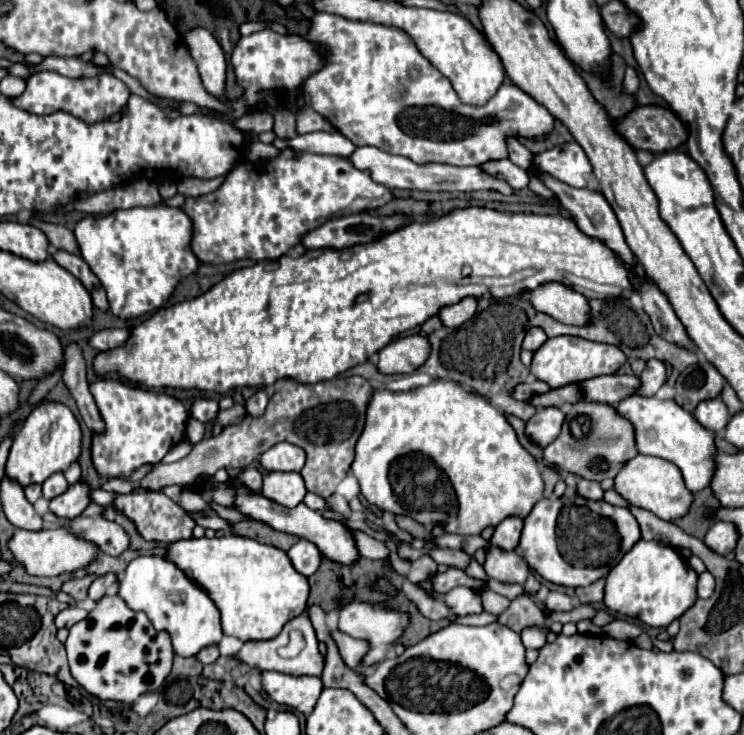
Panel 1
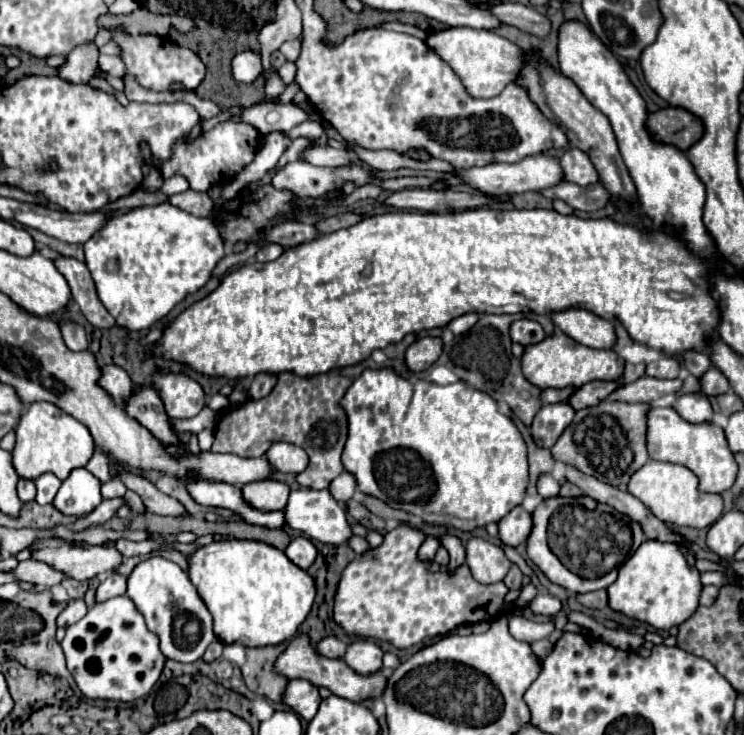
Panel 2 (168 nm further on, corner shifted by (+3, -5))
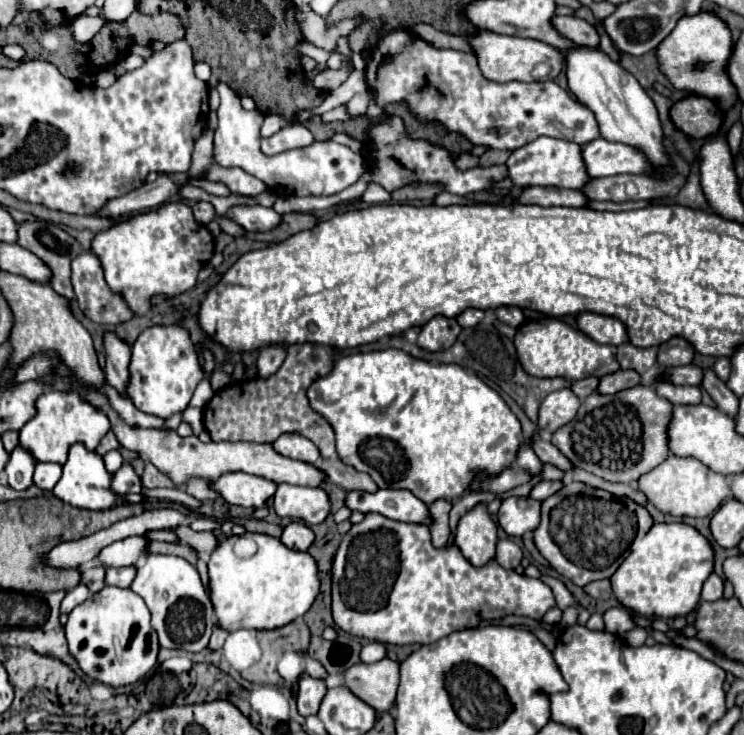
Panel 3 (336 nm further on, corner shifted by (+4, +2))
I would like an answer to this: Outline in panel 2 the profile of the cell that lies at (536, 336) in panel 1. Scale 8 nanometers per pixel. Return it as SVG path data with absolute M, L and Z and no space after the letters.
M517 319L511 323L511 339L521 345L539 343L545 337L543 327L533 319Z

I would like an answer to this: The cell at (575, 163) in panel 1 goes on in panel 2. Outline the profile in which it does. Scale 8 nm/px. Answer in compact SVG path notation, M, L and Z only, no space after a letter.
M571 147L561 155L559 161L561 161L561 167L565 171L565 181L577 183L581 187L599 181L599 173L585 151Z

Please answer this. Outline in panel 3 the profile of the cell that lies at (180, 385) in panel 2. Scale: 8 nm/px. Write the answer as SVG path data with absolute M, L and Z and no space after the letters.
M178 324L146 328L132 346L132 384L128 384L128 398L148 414L168 418L182 412L202 378L204 372L190 336Z

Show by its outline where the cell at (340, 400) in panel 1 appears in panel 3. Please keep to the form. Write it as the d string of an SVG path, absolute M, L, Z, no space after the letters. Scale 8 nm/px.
M294 344L288 346L286 360L280 370L268 380L254 378L240 380L232 386L222 388L214 394L214 398L204 408L204 428L214 442L230 440L230 442L274 442L282 432L302 434L312 440L320 450L322 458L336 456L336 438L332 426L318 412L310 408L310 400L306 396L308 388L314 380L320 380L332 372L334 364L326 346L318 344Z

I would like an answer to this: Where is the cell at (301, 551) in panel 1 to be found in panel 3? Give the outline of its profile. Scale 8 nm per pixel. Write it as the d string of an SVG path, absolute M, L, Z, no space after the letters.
M290 522L290 524L284 528L280 540L282 540L282 544L288 546L290 550L306 552L306 550L312 546L312 542L314 542L314 532L312 532L306 524L302 524L302 522Z

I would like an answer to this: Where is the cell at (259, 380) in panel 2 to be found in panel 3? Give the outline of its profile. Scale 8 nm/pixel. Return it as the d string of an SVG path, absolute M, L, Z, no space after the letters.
M268 346L260 350L260 356L256 360L256 368L258 368L258 376L260 378L270 378L284 362L286 350L284 346Z

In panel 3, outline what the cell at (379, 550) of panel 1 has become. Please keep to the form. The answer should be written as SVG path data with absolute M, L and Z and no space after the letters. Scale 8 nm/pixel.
M278 484L274 494L274 510L280 518L304 520L306 524L322 524L332 510L332 502L320 486L312 488Z

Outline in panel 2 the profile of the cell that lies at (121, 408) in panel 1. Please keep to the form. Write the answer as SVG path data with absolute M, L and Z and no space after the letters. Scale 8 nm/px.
M107 365L101 371L101 379L99 385L111 393L111 397L115 399L117 405L125 407L125 399L131 395L133 391L133 381L129 379L129 375L117 367L117 365Z

